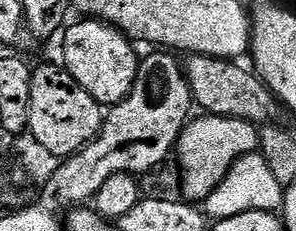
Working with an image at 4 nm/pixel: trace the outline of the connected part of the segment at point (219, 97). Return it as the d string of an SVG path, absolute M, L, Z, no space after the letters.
M192 54L182 63L183 75L191 89L191 100L204 115L216 114L222 118L240 118L246 122L267 124L275 114L277 99L263 83L254 69L247 70L230 58L210 58L204 54Z

